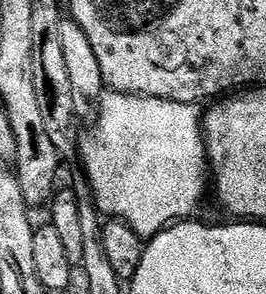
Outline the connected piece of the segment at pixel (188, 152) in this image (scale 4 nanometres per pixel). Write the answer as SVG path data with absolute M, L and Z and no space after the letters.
M112 91L100 99L92 123L96 124L85 135L83 132L79 140L78 159L84 174L88 176L93 201L101 216L109 220L123 220L144 241L171 224L188 221L195 216L192 214L203 201L204 190L210 187L208 148L200 109L195 103L123 95L121 91Z

